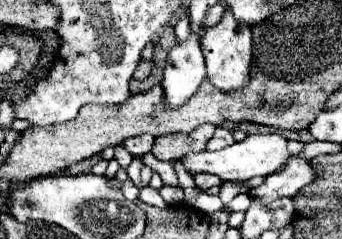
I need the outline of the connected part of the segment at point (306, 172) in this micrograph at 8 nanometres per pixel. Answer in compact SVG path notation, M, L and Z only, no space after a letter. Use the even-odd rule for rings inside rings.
M292 157L284 169L266 177L266 181L250 193L262 197L268 203L278 197L294 197L304 185L308 185L314 179L316 169L312 169L312 161L304 157Z

